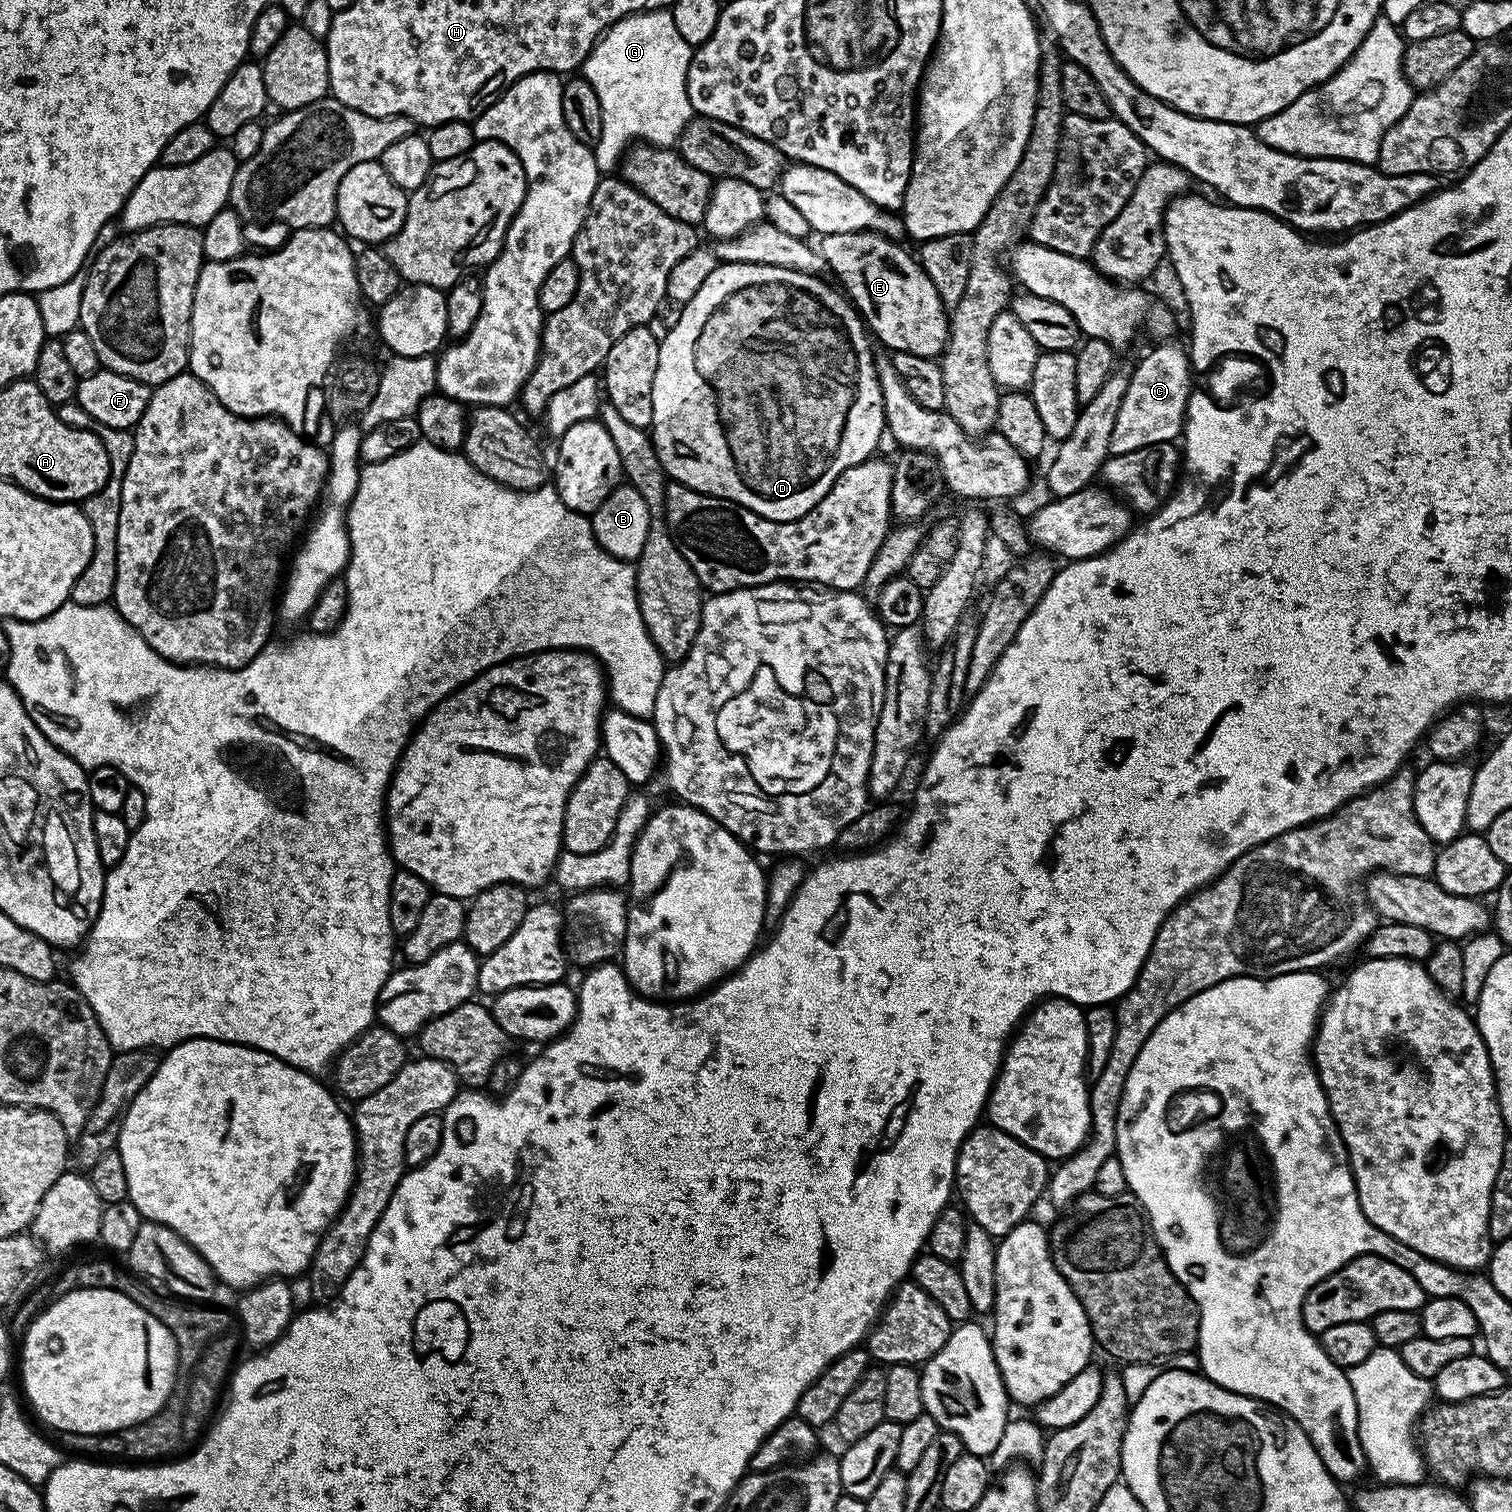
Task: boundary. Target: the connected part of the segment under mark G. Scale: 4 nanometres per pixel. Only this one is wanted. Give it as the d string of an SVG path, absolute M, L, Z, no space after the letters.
M668 10L637 12L634 16L625 16L597 40L591 54L583 62L582 76L590 82L590 86L594 86L594 94L598 94L598 102L602 102L602 138L598 138L594 146L596 165L601 173L611 173L633 142L672 148L679 141L682 130L694 115L686 90L693 51L693 45L688 44L682 34L678 34L678 26L674 26L674 18Z

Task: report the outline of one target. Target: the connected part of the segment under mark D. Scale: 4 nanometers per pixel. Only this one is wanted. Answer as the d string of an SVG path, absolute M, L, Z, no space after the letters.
M720 262L717 263L714 274L702 282L698 294L694 294L694 298L690 298L690 302L679 309L680 317L670 324L660 341L658 374L654 374L652 395L654 418L650 429L658 458L675 483L704 492L707 496L717 496L741 504L743 508L749 508L767 520L790 522L814 510L814 506L822 502L822 498L846 469L861 464L875 453L872 451L879 446L880 435L885 435L886 425L884 399L876 373L874 351L872 352L873 341L860 313L847 295L839 287L831 288L826 281L820 279L824 278L782 266Z

